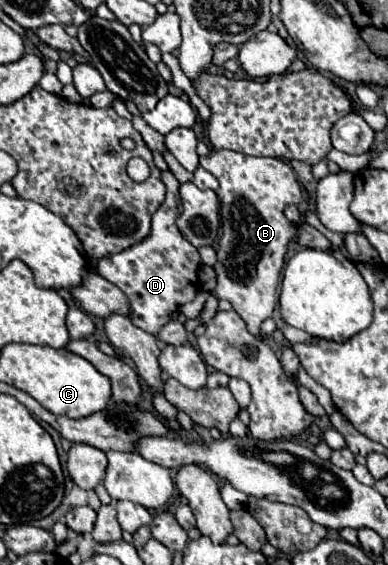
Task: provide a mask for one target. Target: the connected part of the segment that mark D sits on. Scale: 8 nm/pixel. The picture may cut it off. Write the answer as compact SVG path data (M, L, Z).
M163 171L163 183L167 185L167 197L153 215L151 235L141 243L99 259L97 271L107 281L117 285L131 301L131 321L151 333L157 335L159 329L173 319L179 307L187 301L193 301L197 295L197 271L201 265L199 251L179 233L175 219L179 215L177 201L179 201L179 181L171 171Z

